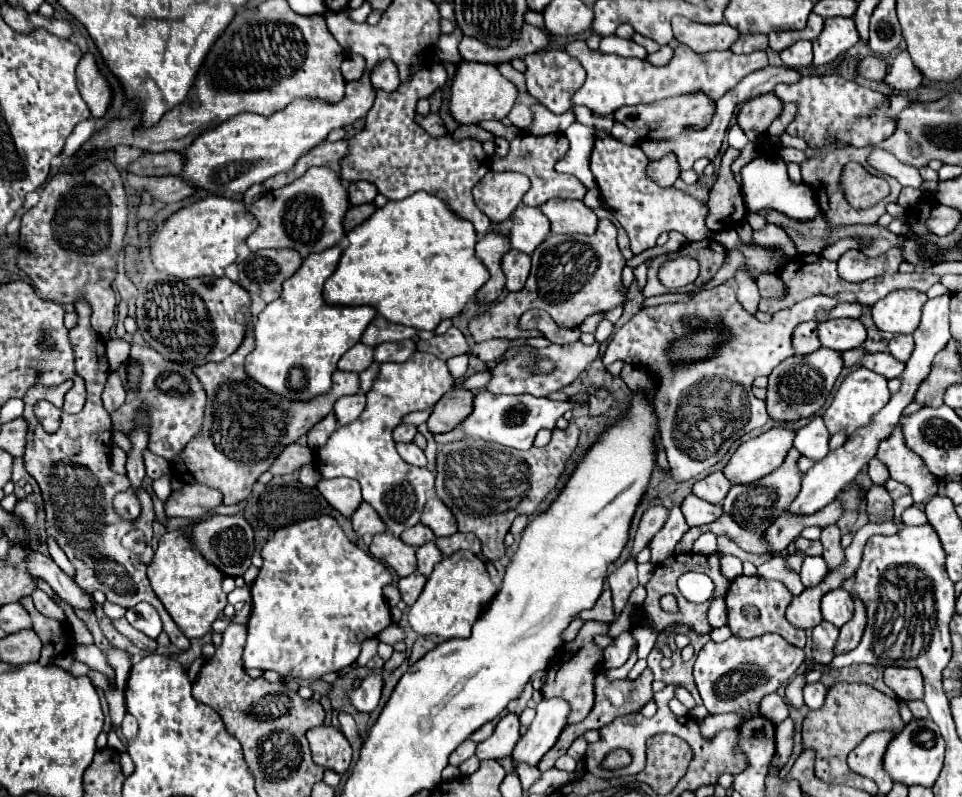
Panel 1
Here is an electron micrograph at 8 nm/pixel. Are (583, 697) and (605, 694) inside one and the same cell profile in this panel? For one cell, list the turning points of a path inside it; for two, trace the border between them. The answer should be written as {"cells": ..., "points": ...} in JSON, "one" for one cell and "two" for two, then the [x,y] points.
{"cells":"two","points":[[567,724],[577,724],[578,722],[581,722],[592,711],[596,699],[594,690],[595,679],[597,675]]}

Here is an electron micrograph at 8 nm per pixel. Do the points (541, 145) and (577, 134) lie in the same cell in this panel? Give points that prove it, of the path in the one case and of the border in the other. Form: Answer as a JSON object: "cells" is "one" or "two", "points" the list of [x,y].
{"cells":"two","points":[[564,133],[568,137],[570,149],[566,156],[564,156],[564,159],[557,163],[555,169],[559,173],[570,173],[572,176],[577,176]]}

